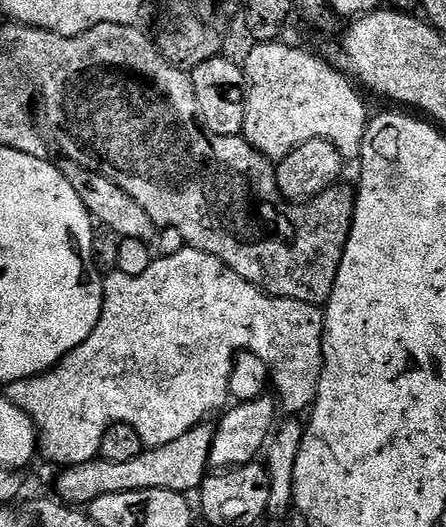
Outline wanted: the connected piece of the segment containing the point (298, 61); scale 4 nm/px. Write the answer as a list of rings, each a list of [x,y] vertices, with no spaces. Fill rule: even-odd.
[[[253,44],[248,58],[242,61],[246,86],[244,132],[242,134],[244,140],[249,141],[265,157],[279,159],[302,143],[318,137],[323,141],[331,141],[332,146],[339,151],[345,162],[355,162],[359,158],[364,132],[370,120],[370,112],[368,113],[363,99],[360,98],[361,90],[339,68],[338,70],[331,69],[322,58],[315,57],[314,54],[307,53],[304,49],[295,49],[292,45],[280,44]]]

